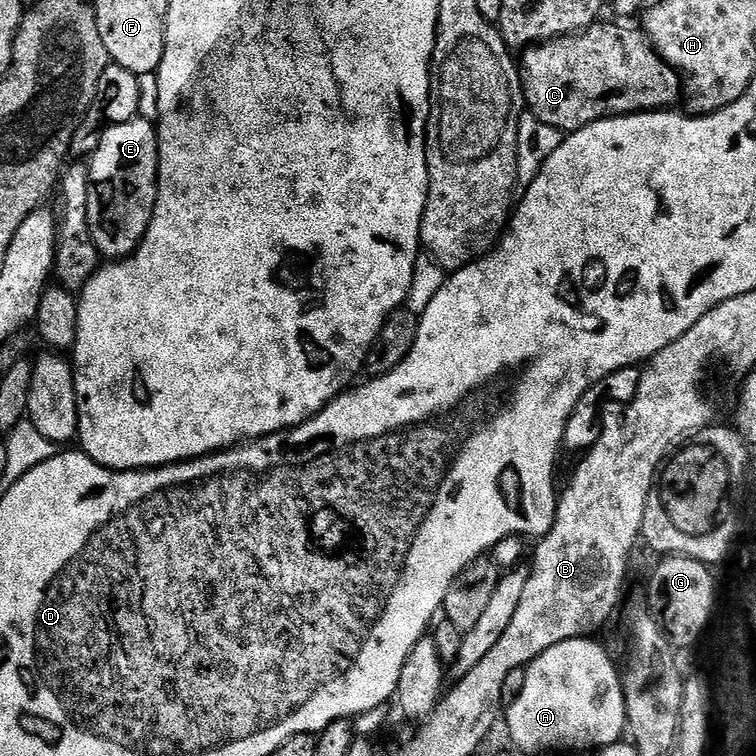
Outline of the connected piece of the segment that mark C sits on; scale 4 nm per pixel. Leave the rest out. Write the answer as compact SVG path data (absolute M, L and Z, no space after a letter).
M602 24L523 49L518 84L524 87L531 119L571 134L610 116L668 110L681 99L680 74L652 49L639 27Z

